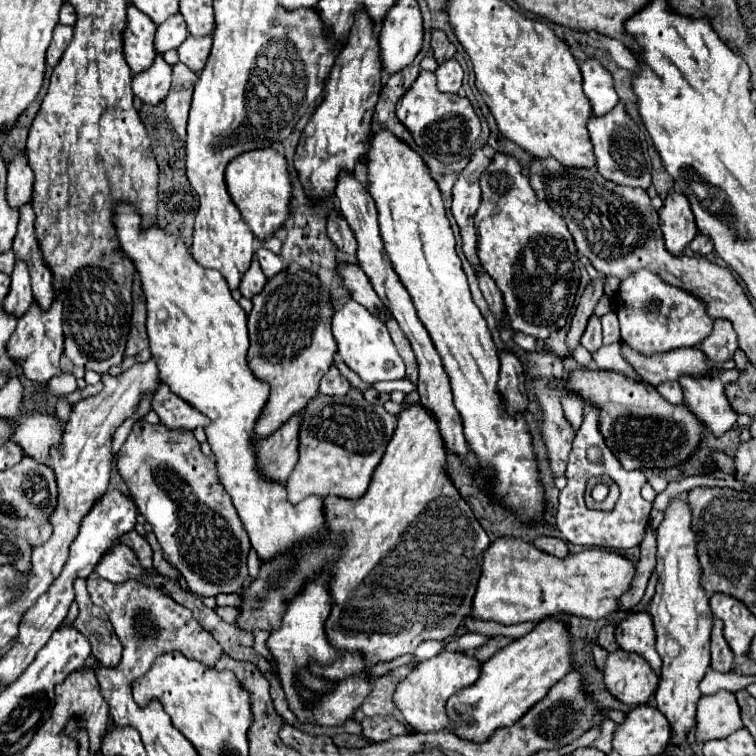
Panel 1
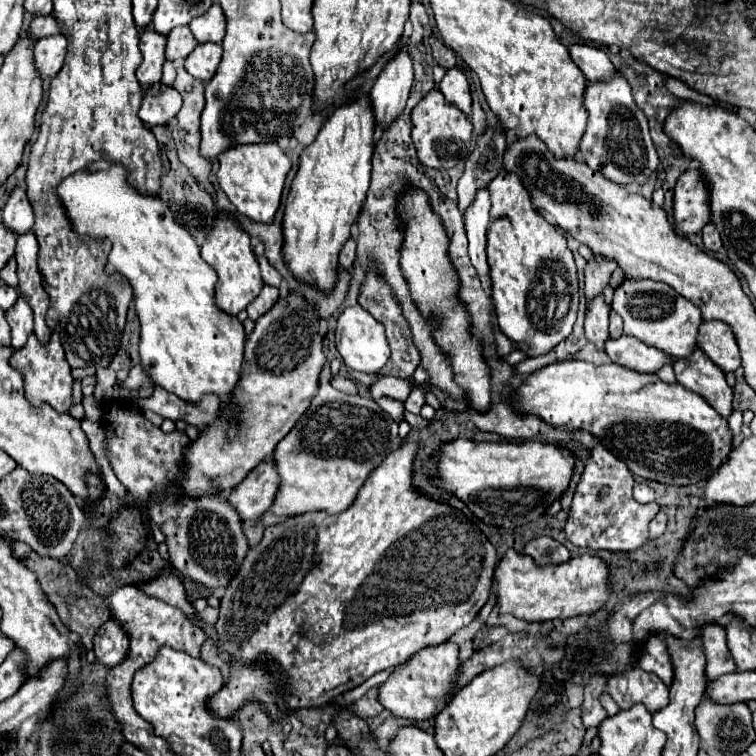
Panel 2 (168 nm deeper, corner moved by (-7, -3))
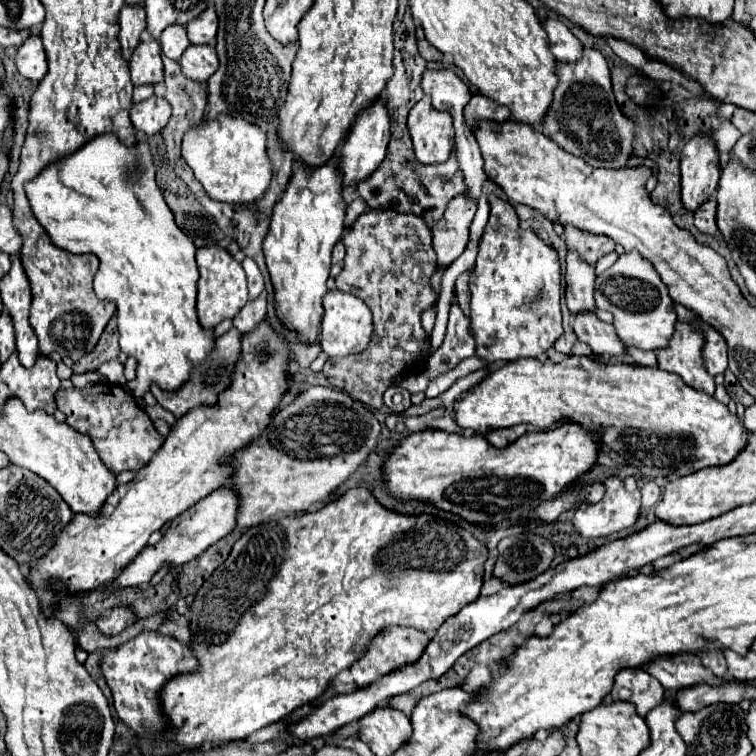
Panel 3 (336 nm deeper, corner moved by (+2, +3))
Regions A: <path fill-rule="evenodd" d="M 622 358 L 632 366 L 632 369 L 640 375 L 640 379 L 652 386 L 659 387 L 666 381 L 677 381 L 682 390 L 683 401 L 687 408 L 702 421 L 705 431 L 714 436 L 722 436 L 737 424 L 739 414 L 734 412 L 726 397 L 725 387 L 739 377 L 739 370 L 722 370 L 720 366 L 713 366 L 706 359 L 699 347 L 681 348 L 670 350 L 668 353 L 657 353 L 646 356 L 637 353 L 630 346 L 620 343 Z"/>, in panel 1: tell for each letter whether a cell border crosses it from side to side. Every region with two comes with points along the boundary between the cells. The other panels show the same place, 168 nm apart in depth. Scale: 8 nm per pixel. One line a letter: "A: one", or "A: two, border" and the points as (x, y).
A: two, border (714, 366), (713, 370), (704, 376), (689, 376), (684, 373), (677, 380)

